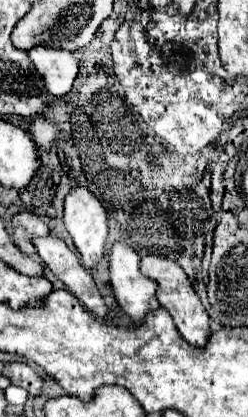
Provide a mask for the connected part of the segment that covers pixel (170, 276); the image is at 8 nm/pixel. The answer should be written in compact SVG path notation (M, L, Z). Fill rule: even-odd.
M146 255L146 257L142 257L140 271L142 271L142 275L146 275L146 277L150 277L150 279L154 279L158 283L156 297L158 297L160 305L172 315L174 325L180 331L180 335L194 347L204 345L208 341L208 337L210 337L210 327L208 327L210 317L208 317L204 305L200 303L196 291L192 289L190 279L180 269L180 265L174 263L174 261L168 261L168 259L160 259L158 255Z

